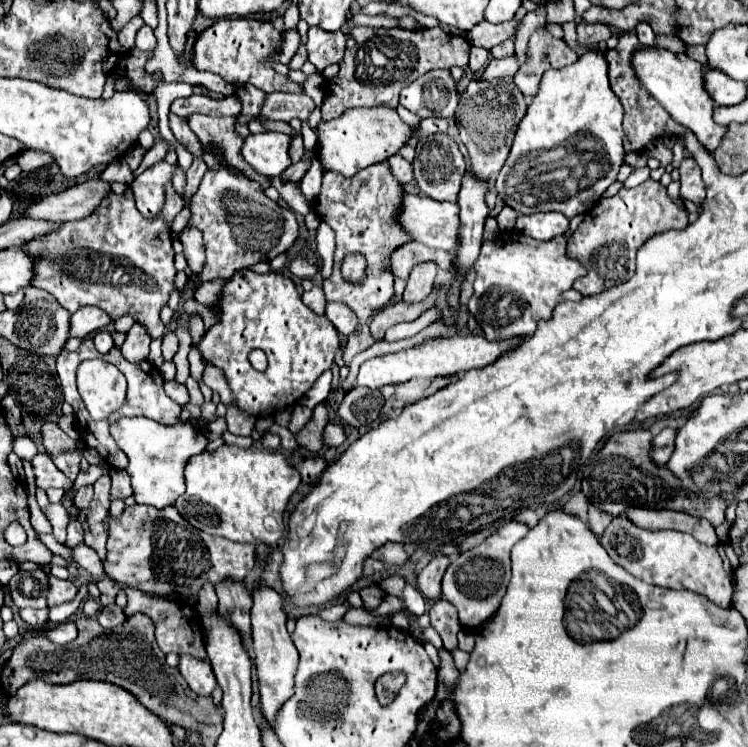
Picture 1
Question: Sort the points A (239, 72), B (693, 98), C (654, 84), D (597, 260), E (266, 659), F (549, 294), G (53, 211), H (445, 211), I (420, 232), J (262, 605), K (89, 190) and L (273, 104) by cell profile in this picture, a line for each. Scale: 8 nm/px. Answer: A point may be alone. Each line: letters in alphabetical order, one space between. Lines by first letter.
A
B C
D
E J
F
G K
H I
L

